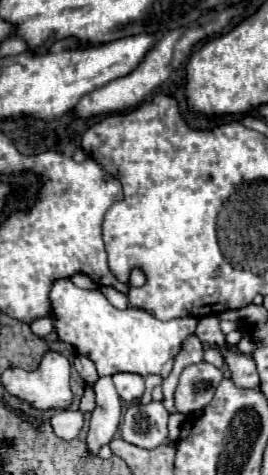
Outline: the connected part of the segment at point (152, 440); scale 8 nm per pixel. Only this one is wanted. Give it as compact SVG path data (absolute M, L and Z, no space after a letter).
M159 401L149 405L133 403L121 423L121 437L143 449L155 449L167 439L167 409Z

